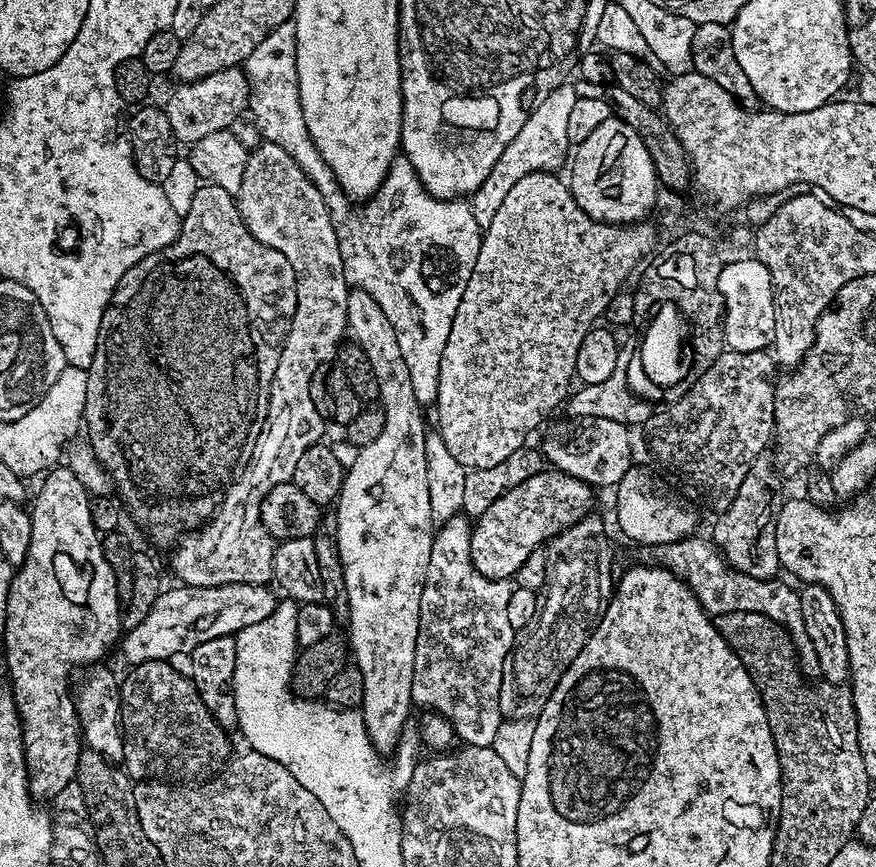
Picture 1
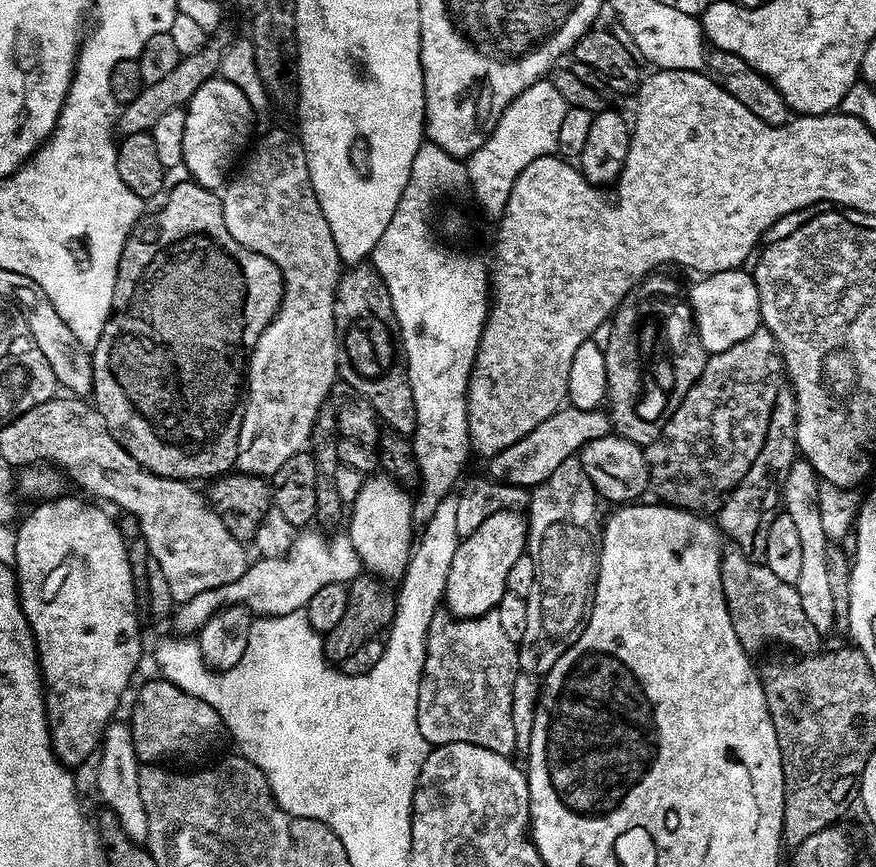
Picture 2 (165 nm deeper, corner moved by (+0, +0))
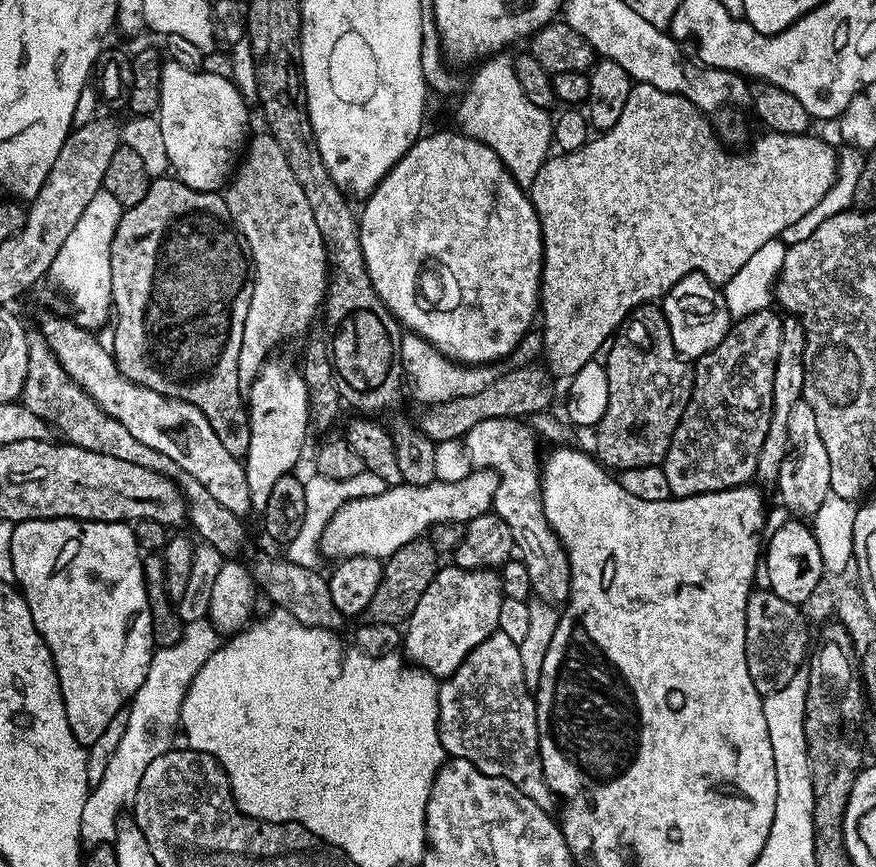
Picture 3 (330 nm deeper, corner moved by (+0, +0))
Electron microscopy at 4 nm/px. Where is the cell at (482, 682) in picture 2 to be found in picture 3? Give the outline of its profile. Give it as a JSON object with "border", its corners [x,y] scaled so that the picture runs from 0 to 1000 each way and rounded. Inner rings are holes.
{"border":[[[567,727],[559,736],[555,736],[555,740],[541,745],[541,750],[537,750],[537,754],[527,764],[527,768],[523,768],[523,773],[518,773],[516,780],[506,781],[501,790],[500,842],[508,869],[522,877],[537,879],[550,893],[580,900],[587,907],[591,907],[591,911],[596,911],[596,916],[600,916],[600,920],[605,920],[610,930],[627,939],[634,938],[637,923],[631,918],[623,902],[623,893],[619,888],[612,805],[596,777],[594,744],[582,740],[578,731]]]}

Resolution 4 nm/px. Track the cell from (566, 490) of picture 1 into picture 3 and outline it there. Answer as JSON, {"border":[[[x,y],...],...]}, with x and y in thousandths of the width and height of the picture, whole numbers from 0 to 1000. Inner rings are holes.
{"border":[[[503,654],[491,676],[486,676],[486,685],[477,690],[477,699],[463,717],[459,747],[466,751],[465,760],[471,767],[483,770],[487,779],[499,782],[516,780],[518,773],[527,768],[537,750],[555,740],[555,736],[567,728],[568,704],[573,704],[574,693],[575,683],[565,659]]]}

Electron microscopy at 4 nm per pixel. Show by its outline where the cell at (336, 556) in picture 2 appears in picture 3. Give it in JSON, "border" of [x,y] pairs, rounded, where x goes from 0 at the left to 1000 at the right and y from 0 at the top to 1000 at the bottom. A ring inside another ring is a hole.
{"border":[[[543,540],[535,543],[531,554],[523,556],[505,556],[498,554],[486,561],[468,561],[460,556],[439,562],[436,570],[422,574],[409,574],[395,579],[377,597],[365,622],[365,636],[379,648],[395,646],[401,641],[421,641],[432,647],[439,647],[455,632],[463,630],[463,625],[473,625],[485,617],[484,614],[492,604],[525,604],[533,606],[534,601],[546,597],[562,586],[564,570],[571,559],[571,550],[561,540]]]}

